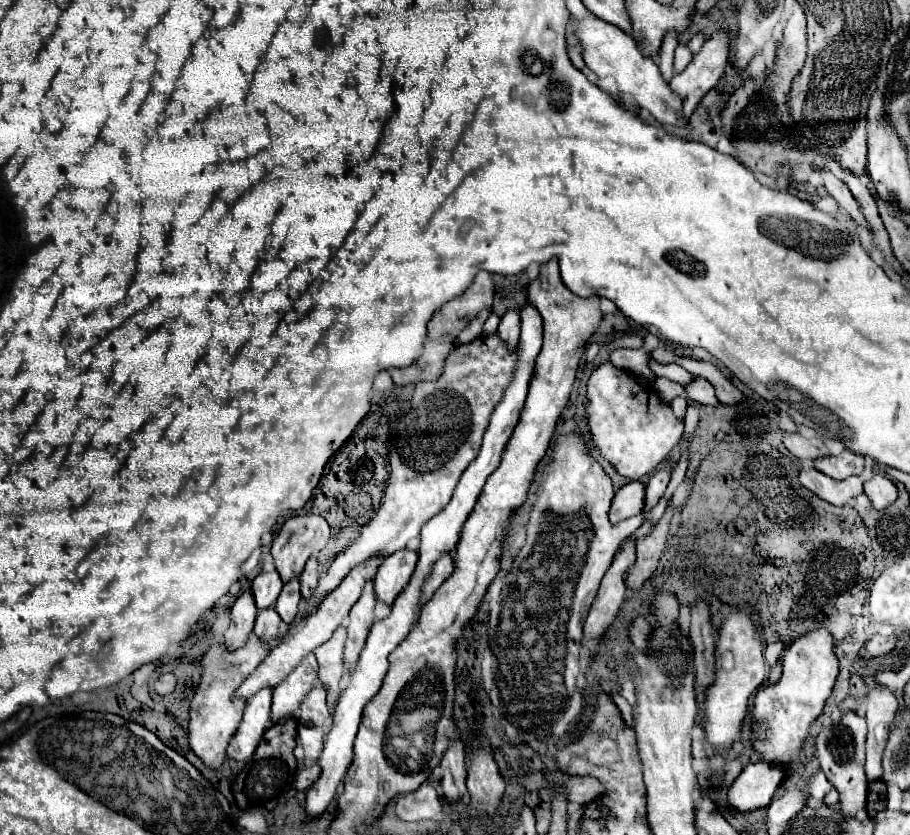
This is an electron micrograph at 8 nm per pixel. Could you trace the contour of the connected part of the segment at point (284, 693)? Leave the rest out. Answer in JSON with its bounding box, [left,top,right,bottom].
[271,654,317,722]

